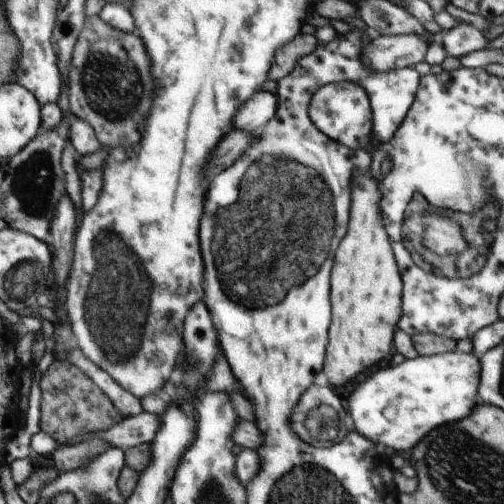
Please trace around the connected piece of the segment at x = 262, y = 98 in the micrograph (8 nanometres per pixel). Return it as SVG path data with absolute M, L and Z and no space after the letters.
M256 92L256 96L252 96L252 100L248 100L248 104L244 104L244 108L240 108L240 112L236 112L236 120L234 120L234 128L244 130L244 132L256 132L262 130L274 116L276 116L276 100L272 94L268 92Z

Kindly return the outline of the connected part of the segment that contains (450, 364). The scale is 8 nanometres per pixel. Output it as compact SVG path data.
M453 351L445 354L418 356L414 359L404 360L400 366L388 366L382 368L364 380L360 388L354 388L352 396L348 398L348 410L351 418L354 418L355 432L379 447L392 448L400 452L404 458L408 458L412 448L428 435L428 432L436 426L442 428L442 424L448 424L463 420L470 416L472 408L476 407L478 400L478 384L480 381L480 362L478 355Z

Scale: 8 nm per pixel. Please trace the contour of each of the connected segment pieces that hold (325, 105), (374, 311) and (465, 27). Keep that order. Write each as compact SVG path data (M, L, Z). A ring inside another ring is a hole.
M356 82L331 83L312 96L308 114L315 128L328 138L351 150L358 150L370 146L372 119L369 117L368 101L366 90Z
M358 170L350 184L352 210L348 234L342 240L332 270L332 324L324 374L332 386L344 386L392 350L394 328L402 316L400 272L380 220L382 190L369 170Z
M459 23L456 28L444 31L444 50L448 57L460 58L470 52L486 49L493 35L474 28L472 24Z

